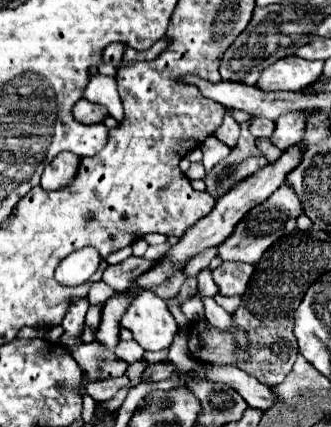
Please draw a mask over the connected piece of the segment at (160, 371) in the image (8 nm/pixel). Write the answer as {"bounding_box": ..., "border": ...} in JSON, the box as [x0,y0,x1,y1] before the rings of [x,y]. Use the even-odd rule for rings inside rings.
{"bounding_box":[143,362,173,382],"border":[[[167,362],[167,364],[151,364],[145,368],[145,374],[143,374],[143,380],[145,382],[157,382],[157,380],[165,380],[173,374],[173,364]]]}

